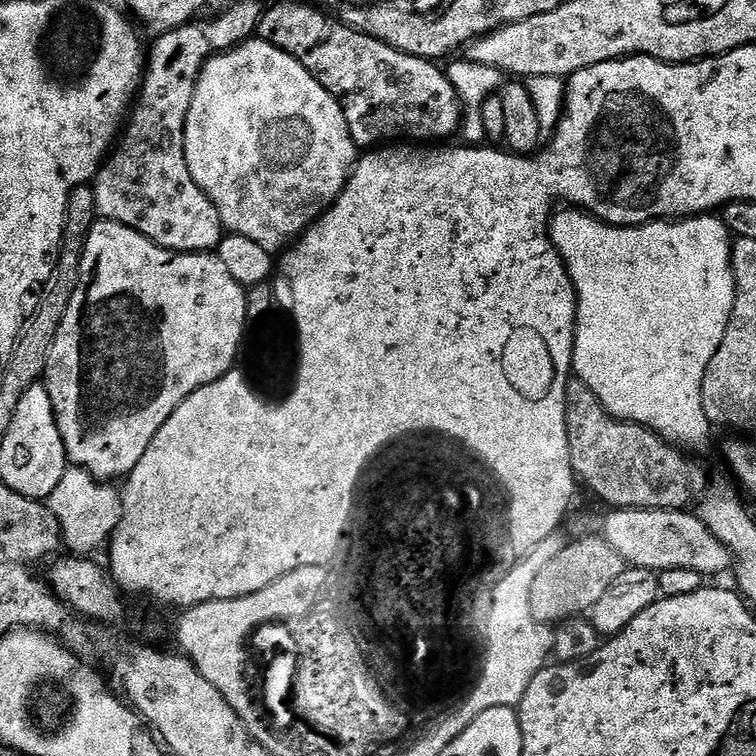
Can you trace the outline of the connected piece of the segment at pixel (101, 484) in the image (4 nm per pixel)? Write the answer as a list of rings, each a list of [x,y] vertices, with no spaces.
[[[69,467],[62,474],[62,482],[54,486],[54,494],[50,494],[46,501],[46,507],[51,513],[63,543],[69,553],[87,557],[105,547],[112,539],[112,531],[118,526],[122,516],[124,498],[119,487],[111,483],[97,480],[89,476],[83,468]]]

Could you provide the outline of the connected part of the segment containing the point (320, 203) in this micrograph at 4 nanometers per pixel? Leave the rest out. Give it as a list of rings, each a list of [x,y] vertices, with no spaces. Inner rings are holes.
[[[253,38],[227,50],[217,51],[204,63],[204,68],[196,83],[194,98],[190,102],[190,114],[186,114],[184,153],[186,154],[186,166],[190,166],[190,178],[194,178],[194,182],[198,182],[198,186],[207,194],[210,202],[214,202],[224,223],[225,233],[250,238],[258,242],[258,246],[262,246],[267,252],[275,253],[276,248],[287,249],[293,241],[303,236],[340,197],[348,177],[352,175],[352,170],[356,167],[358,146],[350,134],[350,126],[346,122],[346,114],[342,106],[313,78],[310,70],[306,70],[302,62],[298,62],[278,46],[259,38]]]

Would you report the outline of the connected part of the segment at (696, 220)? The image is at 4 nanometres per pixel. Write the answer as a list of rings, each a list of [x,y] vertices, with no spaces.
[[[583,210],[557,211],[550,221],[552,245],[564,259],[572,284],[576,287],[576,337],[572,351],[572,371],[575,379],[586,382],[590,390],[602,402],[602,406],[612,416],[620,420],[629,420],[649,428],[660,437],[675,442],[681,449],[700,448],[708,440],[710,425],[702,406],[702,378],[706,378],[706,366],[710,366],[710,358],[722,346],[722,338],[726,334],[726,326],[730,322],[730,314],[734,310],[736,283],[732,273],[733,237],[728,225],[716,214],[701,214],[678,220],[653,220],[651,224],[642,224],[635,228],[621,228],[615,224],[606,224]]]

